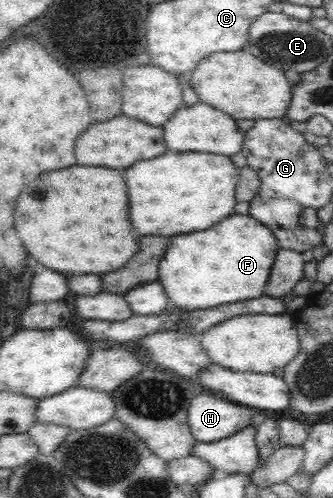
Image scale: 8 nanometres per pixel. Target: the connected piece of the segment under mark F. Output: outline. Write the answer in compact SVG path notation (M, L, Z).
M232 213L214 226L188 234L171 237L170 246L159 262L159 281L168 295L167 308L178 307L189 310L209 309L216 305L247 301L248 296L265 294L272 263L276 262L279 245L268 226L258 222L249 214Z

